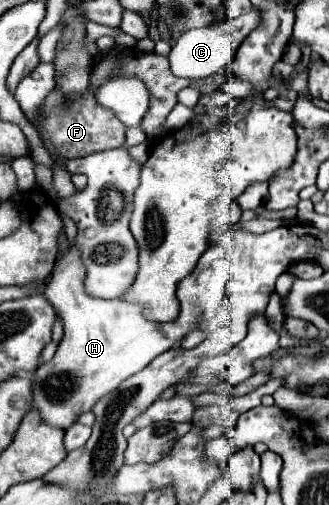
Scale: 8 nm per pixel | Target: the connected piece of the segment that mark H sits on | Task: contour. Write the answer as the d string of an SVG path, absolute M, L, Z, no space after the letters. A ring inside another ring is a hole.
M70 244L70 248L56 260L42 292L56 310L56 316L62 320L64 338L58 344L54 358L34 372L36 390L32 382L32 394L34 406L40 410L42 418L62 430L70 428L82 412L88 412L102 396L116 390L126 378L144 370L156 356L180 344L186 332L202 328L214 314L208 312L208 302L202 296L208 280L204 280L204 274L198 268L178 284L178 318L164 324L144 320L142 308L128 300L88 296L84 276L86 268L80 260L80 250L76 244Z

